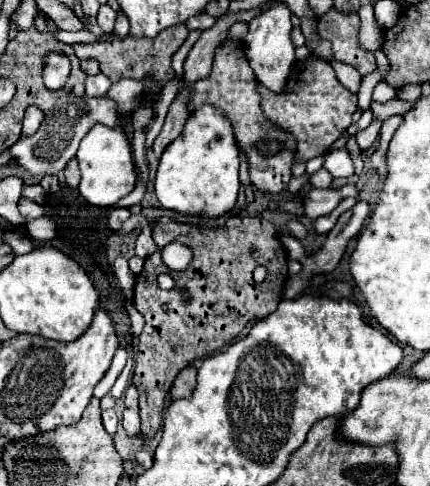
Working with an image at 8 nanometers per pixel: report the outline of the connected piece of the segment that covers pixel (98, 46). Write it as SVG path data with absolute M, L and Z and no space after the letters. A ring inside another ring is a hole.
M175 25L169 27L165 31L161 31L155 39L137 39L137 37L111 37L107 41L97 41L97 43L75 43L73 51L79 59L95 59L99 63L101 73L105 73L111 81L114 79L139 79L143 81L147 75L151 75L151 81L145 87L145 93L151 91L153 87L165 87L167 81L175 79L175 71L171 67L171 57L175 55L175 51L185 43L185 37L189 35L189 29L185 25Z

